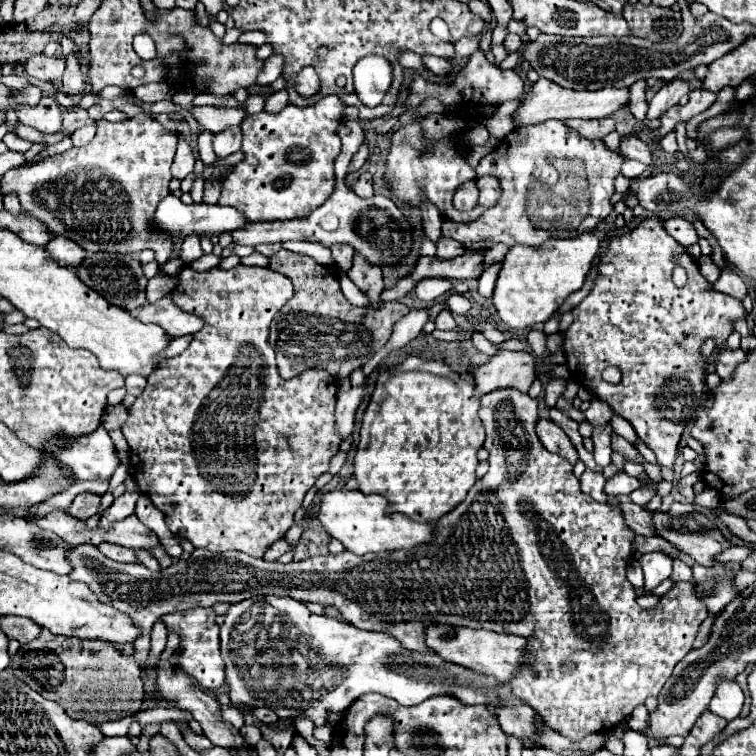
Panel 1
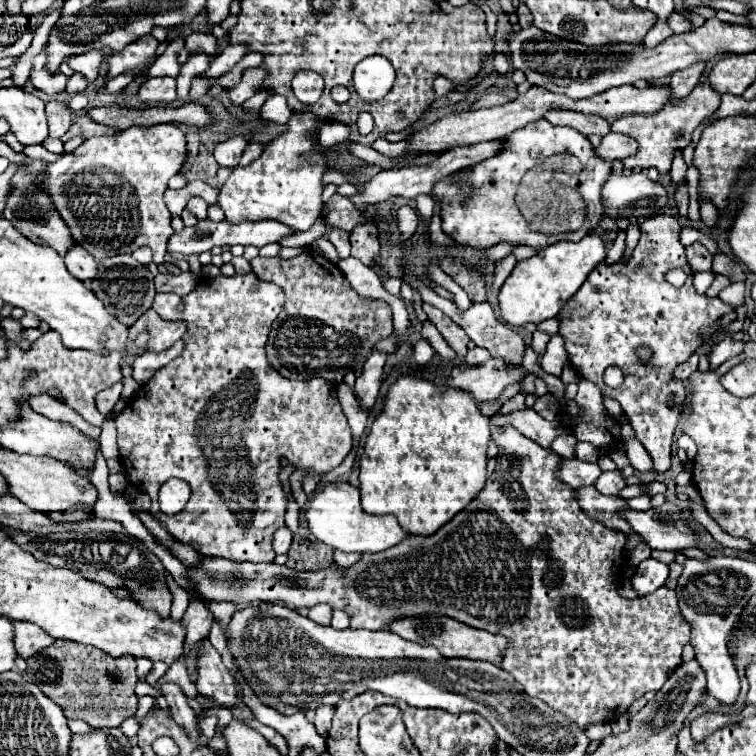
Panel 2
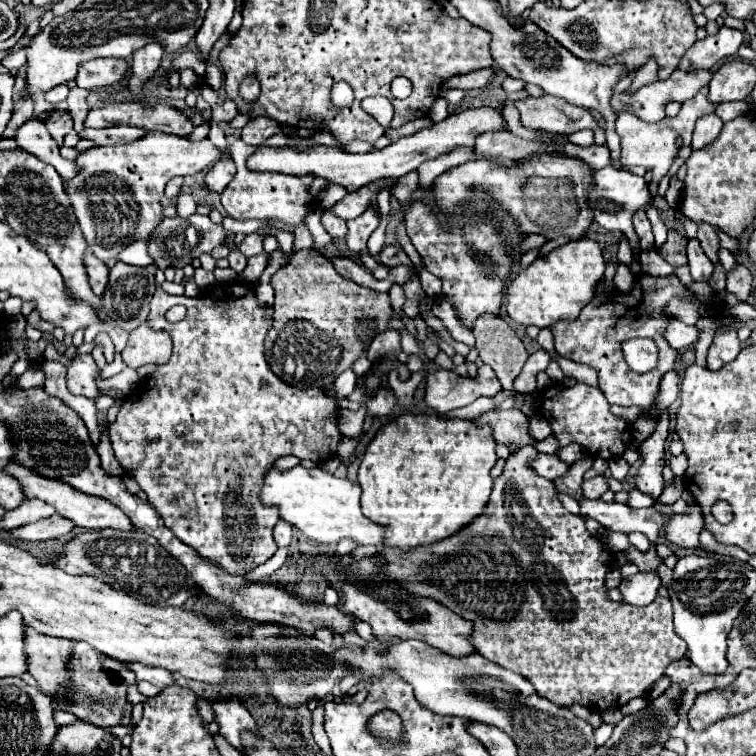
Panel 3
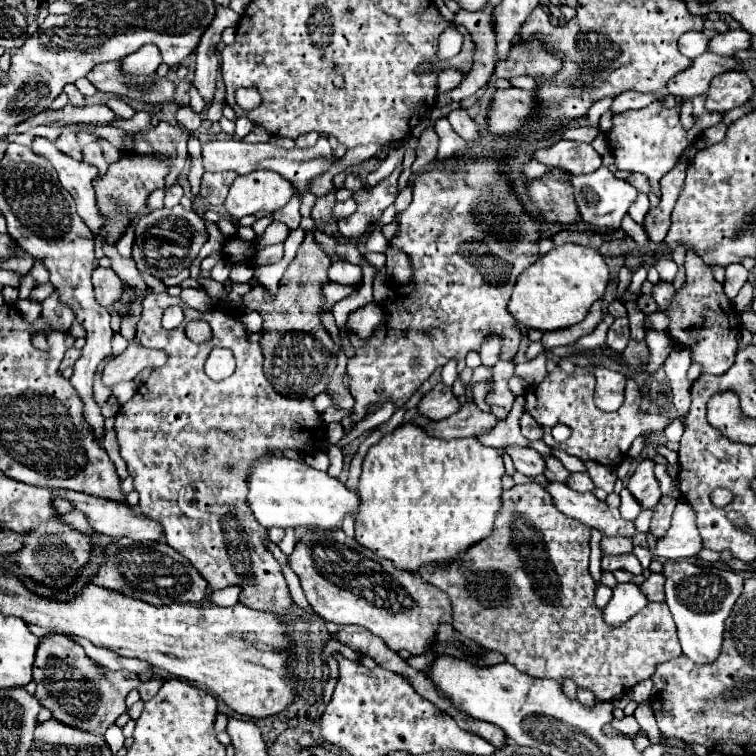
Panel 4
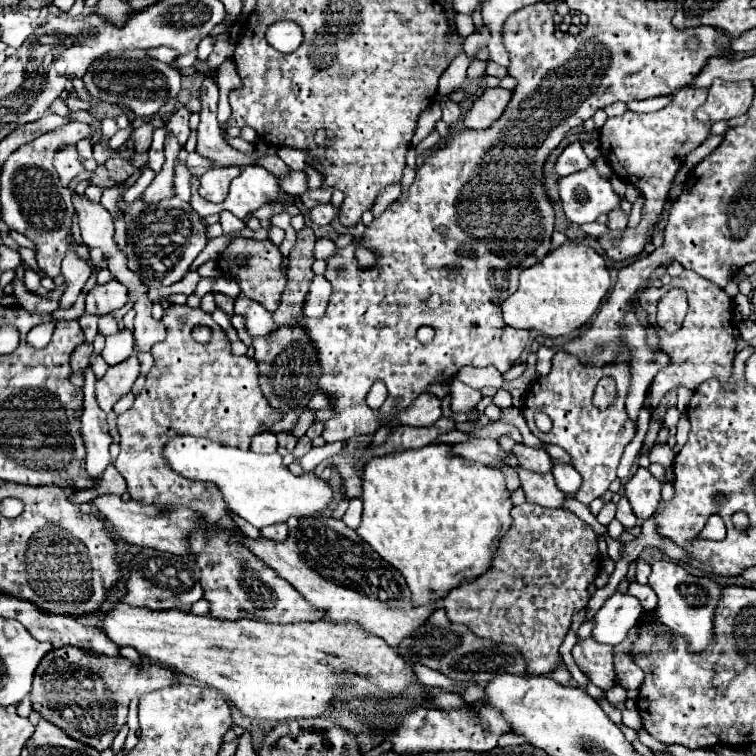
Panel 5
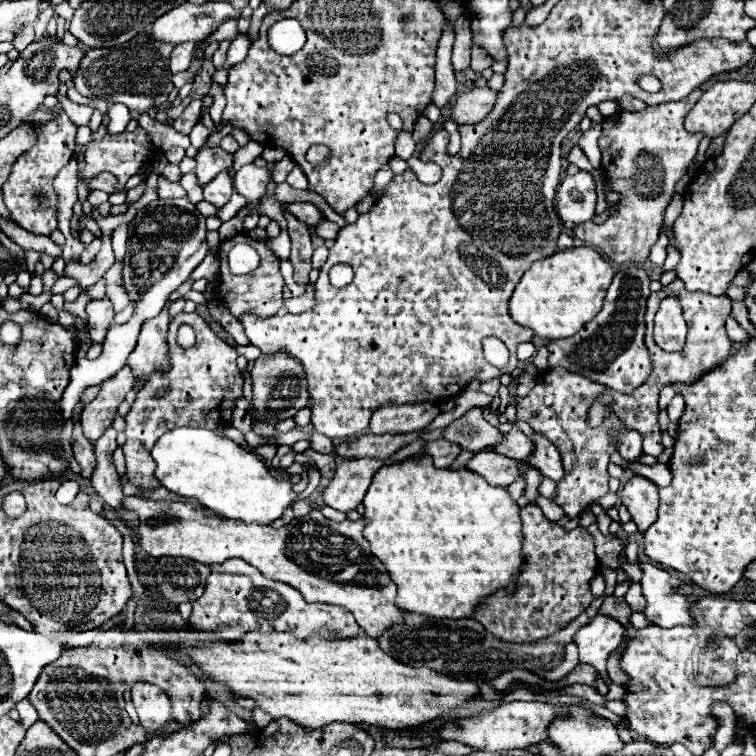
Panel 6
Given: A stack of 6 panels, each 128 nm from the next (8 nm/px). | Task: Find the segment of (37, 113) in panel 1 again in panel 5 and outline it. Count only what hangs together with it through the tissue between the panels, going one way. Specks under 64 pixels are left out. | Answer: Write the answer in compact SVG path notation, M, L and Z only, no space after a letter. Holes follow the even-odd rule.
M74 144L68 146L68 148L60 148L60 152L56 152L54 166L56 166L56 172L60 174L60 180L62 180L64 186L68 186L74 180L74 176L84 172L82 158L80 158Z

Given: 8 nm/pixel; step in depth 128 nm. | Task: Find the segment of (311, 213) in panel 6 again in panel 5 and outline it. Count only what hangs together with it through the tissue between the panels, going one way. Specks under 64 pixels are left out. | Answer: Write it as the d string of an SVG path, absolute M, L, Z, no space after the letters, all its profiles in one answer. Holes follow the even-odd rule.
M320 204L316 208L310 210L312 214L312 222L316 222L318 226L324 226L324 224L330 224L336 216L338 216L338 208L334 204Z

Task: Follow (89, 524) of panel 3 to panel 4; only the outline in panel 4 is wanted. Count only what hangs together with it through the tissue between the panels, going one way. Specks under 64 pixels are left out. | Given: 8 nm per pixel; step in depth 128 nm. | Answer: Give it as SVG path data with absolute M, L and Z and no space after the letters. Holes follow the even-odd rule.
M58 490L56 496L68 498L72 508L86 516L94 532L100 532L112 538L128 536L136 542L160 540L162 536L162 526L158 522L134 512L132 508L126 508L122 502L94 498L74 490Z

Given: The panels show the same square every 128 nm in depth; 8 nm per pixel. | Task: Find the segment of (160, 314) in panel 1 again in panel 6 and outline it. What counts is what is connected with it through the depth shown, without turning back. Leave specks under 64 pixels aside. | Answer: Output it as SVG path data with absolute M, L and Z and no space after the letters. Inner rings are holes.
M124 366L116 376L104 380L98 396L84 406L80 414L80 424L84 428L84 436L94 442L102 436L104 428L112 424L112 418L118 412L118 404L126 398L128 390L134 386L132 368Z

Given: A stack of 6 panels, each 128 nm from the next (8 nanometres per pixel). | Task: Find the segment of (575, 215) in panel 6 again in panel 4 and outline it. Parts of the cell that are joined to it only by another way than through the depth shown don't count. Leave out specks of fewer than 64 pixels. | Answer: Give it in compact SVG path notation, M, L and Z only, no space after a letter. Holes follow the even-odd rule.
M532 160L528 162L528 164L524 164L524 174L528 176L528 178L540 178L540 176L544 176L546 172L548 172L548 168L544 166L544 164L540 164L540 162L537 162L535 160ZM600 166L592 174L572 176L572 184L574 184L574 196L576 196L576 204L580 208L582 220L588 224L600 226L600 228L620 228L622 218L626 216L630 204L638 196L638 190L628 180L616 178L614 172L610 172L606 166Z

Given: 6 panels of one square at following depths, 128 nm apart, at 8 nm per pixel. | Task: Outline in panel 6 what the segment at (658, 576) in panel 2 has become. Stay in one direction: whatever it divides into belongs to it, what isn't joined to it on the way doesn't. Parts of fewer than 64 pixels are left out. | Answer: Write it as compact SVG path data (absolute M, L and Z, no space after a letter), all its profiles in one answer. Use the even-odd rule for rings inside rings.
M596 614L590 624L582 626L580 632L574 634L574 642L580 648L580 662L594 666L606 678L606 660L612 650L616 650L622 642L624 626L606 614Z

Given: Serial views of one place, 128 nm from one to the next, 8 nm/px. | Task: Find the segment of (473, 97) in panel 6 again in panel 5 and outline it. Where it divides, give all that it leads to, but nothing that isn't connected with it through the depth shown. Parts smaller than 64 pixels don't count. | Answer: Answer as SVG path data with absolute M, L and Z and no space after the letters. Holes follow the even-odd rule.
M488 88L464 116L464 124L474 130L486 130L504 114L504 108L512 100L512 92L504 88Z

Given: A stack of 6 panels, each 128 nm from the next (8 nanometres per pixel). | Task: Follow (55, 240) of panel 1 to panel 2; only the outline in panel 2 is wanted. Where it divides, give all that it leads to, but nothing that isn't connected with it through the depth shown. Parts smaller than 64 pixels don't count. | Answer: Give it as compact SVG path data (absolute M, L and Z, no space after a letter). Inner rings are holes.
M74 244L64 254L64 264L66 264L68 272L72 272L72 276L76 276L80 280L88 280L88 278L94 278L96 276L98 262L80 244Z

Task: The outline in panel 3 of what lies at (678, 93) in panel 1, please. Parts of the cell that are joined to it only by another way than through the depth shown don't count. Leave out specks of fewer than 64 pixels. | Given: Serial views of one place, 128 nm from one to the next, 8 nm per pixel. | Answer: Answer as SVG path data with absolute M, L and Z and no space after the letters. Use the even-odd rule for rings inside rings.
M722 26L714 36L694 42L692 48L684 54L678 64L682 72L696 72L696 70L710 70L718 66L722 60L734 56L744 40L744 34L736 28Z

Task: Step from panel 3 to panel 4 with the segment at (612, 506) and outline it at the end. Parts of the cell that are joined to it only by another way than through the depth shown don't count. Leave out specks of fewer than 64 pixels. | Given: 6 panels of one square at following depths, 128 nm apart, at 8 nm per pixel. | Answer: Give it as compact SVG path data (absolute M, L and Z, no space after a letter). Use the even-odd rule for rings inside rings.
M548 484L546 490L552 496L552 502L560 512L570 518L576 518L606 536L634 536L636 526L630 520L624 520L618 508L608 506L606 502L598 500L592 492L574 492L566 484Z

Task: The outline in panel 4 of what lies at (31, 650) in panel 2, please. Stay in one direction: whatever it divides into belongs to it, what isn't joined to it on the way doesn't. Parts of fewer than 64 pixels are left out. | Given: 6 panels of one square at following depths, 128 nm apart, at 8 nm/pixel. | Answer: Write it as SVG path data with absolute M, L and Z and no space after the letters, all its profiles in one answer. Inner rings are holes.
M50 634L40 640L40 648L36 650L34 662L34 680L38 684L36 698L48 710L52 710L54 718L82 728L90 732L102 734L102 728L108 728L116 722L116 718L126 712L126 694L128 692L110 692L110 680L104 674L104 668L76 668L72 666L72 656L62 650L64 642L72 642L72 638L64 634Z

